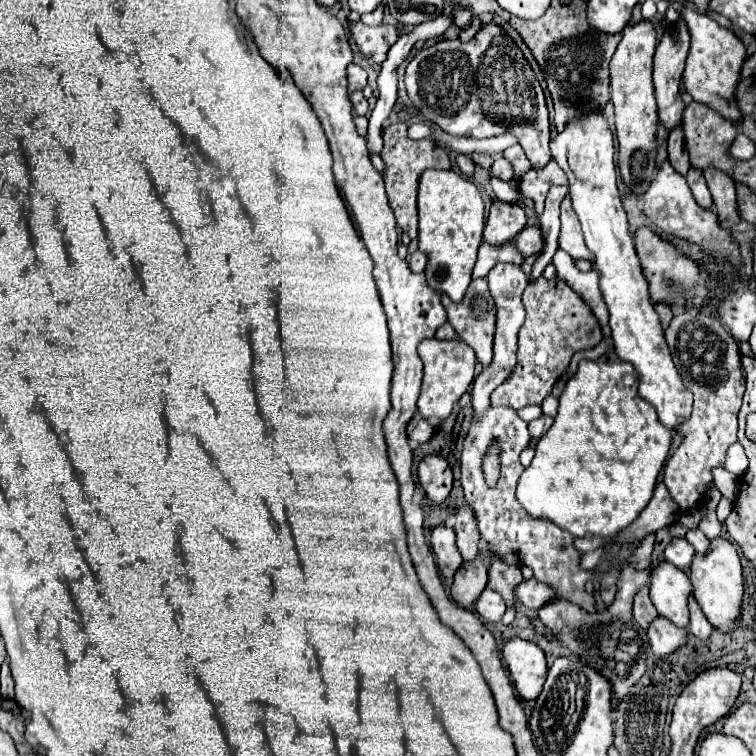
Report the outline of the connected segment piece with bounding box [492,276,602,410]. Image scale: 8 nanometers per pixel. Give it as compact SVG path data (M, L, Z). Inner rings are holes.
M540 276L524 290L526 320L518 334L518 364L512 376L492 392L492 406L510 406L520 410L528 404L542 404L550 396L556 380L564 374L570 358L578 350L594 348L602 340L602 328L590 306L564 280L546 280Z

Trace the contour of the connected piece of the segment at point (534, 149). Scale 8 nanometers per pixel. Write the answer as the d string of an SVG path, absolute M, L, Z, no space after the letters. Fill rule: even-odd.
M486 24L480 32L466 44L450 44L450 40L440 40L436 46L420 50L406 68L406 90L410 102L434 124L452 136L472 136L472 138L492 138L500 134L514 134L518 144L524 148L526 158L534 170L544 168L550 156L550 122L546 98L540 88L536 74L526 62L522 50L512 42L504 28L496 24Z

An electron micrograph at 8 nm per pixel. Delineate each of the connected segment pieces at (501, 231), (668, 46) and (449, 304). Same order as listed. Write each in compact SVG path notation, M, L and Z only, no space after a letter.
M494 200L484 224L484 242L506 244L524 228L524 224L526 214L518 204Z
M680 16L680 20L674 24L674 30L664 32L664 36L660 38L660 44L654 56L654 86L656 86L656 100L658 100L658 118L668 130L672 130L672 126L682 122L682 112L686 108L680 96L680 76L684 70L684 60L688 56L688 46L690 46L688 26Z
M478 278L478 280L472 280L466 294L464 294L464 300L462 302L452 302L446 294L442 296L442 304L448 312L448 322L456 328L458 336L476 352L476 358L488 366L492 362L492 336L494 336L494 316L496 316L496 308L494 308L494 300L488 292L488 282L486 278Z

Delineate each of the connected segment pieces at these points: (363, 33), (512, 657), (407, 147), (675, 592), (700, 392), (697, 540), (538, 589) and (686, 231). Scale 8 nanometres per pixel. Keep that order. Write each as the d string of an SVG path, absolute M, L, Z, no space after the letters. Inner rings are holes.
M352 22L350 24L350 36L366 58L382 64L388 48L400 38L400 32L392 24L366 26L362 22Z
M514 636L504 644L502 656L518 690L518 696L522 700L538 698L548 672L544 652L536 644Z
M392 122L384 128L384 148L380 152L382 160L386 162L386 194L390 208L394 210L396 224L414 240L418 236L418 212L416 212L416 190L418 190L418 176L426 168L450 168L450 158L446 150L436 146L432 140L410 140L408 126L404 122Z
M662 562L650 576L650 600L658 614L672 620L676 626L688 626L688 594L692 592L690 578L670 562Z
M684 312L672 318L666 330L666 342L672 348L672 358L680 376L694 394L692 416L678 428L682 434L680 448L670 456L664 468L664 484L680 510L690 510L704 502L704 492L712 482L712 468L724 466L724 454L736 442L738 412L744 396L744 372L740 364L740 350L736 340L716 318L692 316ZM726 348L728 348L728 376L726 376Z
M700 528L688 530L686 540L696 548L696 552L706 552L706 550L708 550L708 544L710 544L710 540L704 536L704 532L702 532Z
M530 578L530 580L522 580L518 586L514 586L514 596L526 608L538 610L542 604L552 600L556 596L556 592L552 588L548 588L546 584L538 582L536 578Z
M668 160L662 162L662 166L658 168L656 178L652 180L652 184L648 186L648 190L640 196L642 204L644 204L644 214L650 218L650 222L660 228L666 234L678 236L678 238L686 238L690 242L700 244L704 250L708 250L714 258L718 260L730 260L736 268L742 266L740 262L740 252L738 252L738 244L732 240L730 232L718 226L718 218L712 210L704 210L694 202L694 196L686 184L686 178L682 174L678 174Z

